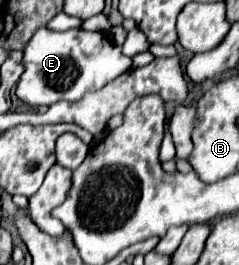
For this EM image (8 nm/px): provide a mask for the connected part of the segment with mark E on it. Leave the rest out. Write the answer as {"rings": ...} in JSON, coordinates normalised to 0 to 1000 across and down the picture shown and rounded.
{"rings":[[[167,98],[100,174],[100,279],[67,317],[67,362],[142,408],[218,400],[251,377],[326,385],[360,347],[418,340],[544,257],[552,219],[519,211],[510,174],[477,166],[435,121],[368,121],[343,106],[226,121]]]}

